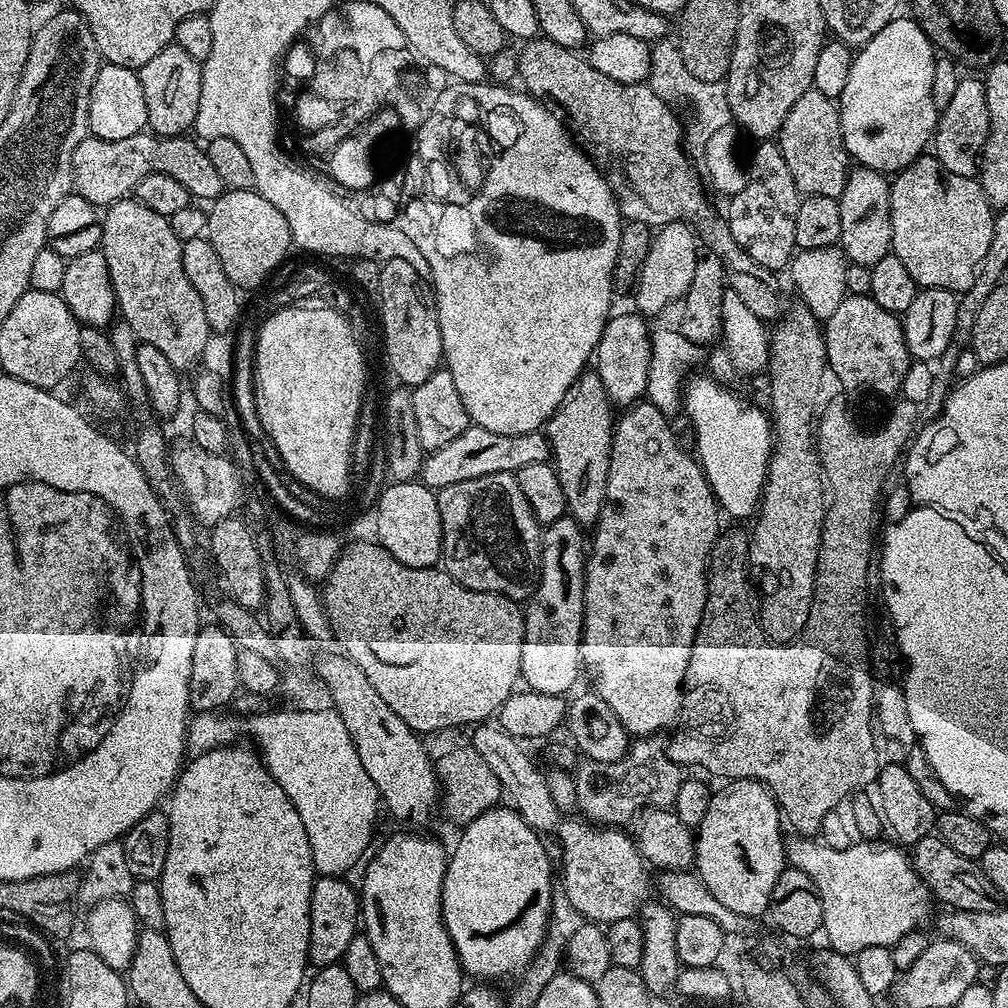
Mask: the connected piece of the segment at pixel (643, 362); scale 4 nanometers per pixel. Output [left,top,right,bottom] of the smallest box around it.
[594,311,653,406]

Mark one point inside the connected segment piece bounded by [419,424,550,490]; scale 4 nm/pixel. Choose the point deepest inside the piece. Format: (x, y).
(476, 452)

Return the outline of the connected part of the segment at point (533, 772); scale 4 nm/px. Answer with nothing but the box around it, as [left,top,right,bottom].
[470,722,649,926]

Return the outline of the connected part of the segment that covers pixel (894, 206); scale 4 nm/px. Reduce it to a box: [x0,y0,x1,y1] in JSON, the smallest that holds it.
[890,155,994,294]

